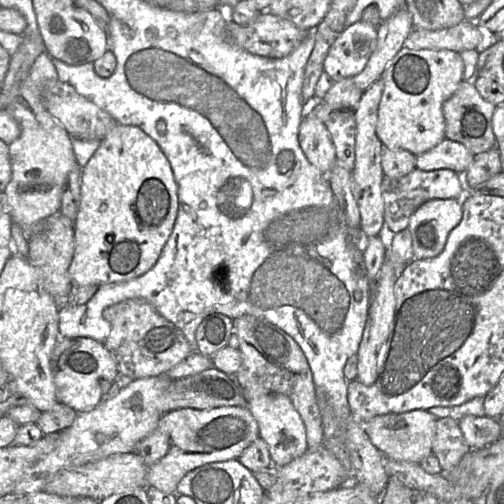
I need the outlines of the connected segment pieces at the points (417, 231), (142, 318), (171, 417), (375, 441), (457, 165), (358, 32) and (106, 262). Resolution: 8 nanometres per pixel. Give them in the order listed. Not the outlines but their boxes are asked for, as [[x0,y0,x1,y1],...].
[[410,199,463,259],[102,299,193,380],[135,405,259,494],[364,410,437,464],[416,139,474,174],[324,21,378,82],[69,123,179,287]]

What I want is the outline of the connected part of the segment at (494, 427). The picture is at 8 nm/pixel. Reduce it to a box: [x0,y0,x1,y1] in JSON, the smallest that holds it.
[458,416,501,451]

